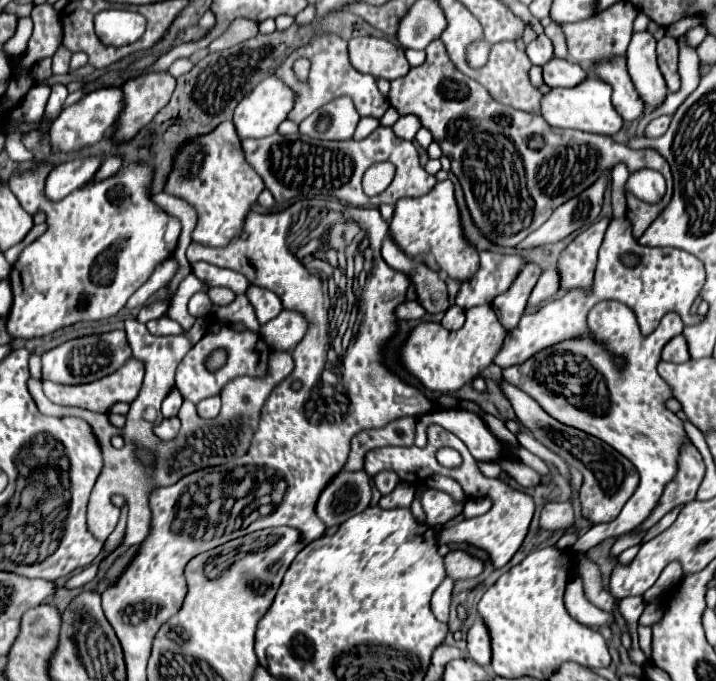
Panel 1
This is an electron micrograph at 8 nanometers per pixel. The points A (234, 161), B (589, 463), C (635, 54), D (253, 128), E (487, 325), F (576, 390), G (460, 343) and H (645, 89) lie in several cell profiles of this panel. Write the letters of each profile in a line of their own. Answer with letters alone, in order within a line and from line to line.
A
B
C H
D
E G
F

